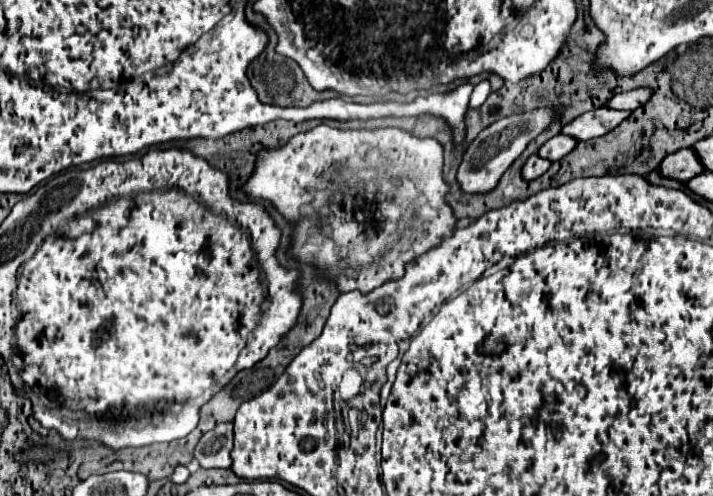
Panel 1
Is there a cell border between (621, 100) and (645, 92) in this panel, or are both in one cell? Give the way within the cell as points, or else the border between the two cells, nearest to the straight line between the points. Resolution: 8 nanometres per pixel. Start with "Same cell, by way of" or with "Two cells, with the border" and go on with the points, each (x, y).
Same cell, by way of (633, 96)

